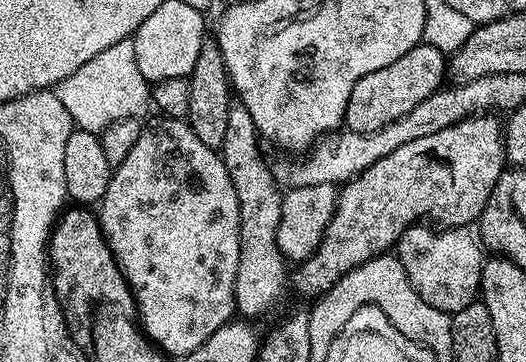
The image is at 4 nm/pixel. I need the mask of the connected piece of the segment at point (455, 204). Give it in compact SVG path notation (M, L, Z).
M491 113L473 115L470 119L449 125L449 129L429 133L429 137L417 137L417 141L409 141L409 145L393 149L389 157L381 157L377 165L369 165L369 169L361 172L356 179L342 184L335 212L321 237L321 245L304 263L294 268L289 279L290 286L295 286L296 293L304 295L308 301L314 300L333 289L333 285L337 285L337 281L341 281L345 273L357 269L378 255L388 254L398 244L401 233L420 221L430 221L440 228L470 228L485 209L489 193L493 193L507 163L507 150L503 148L505 127L500 120L498 123L495 119L498 118Z

